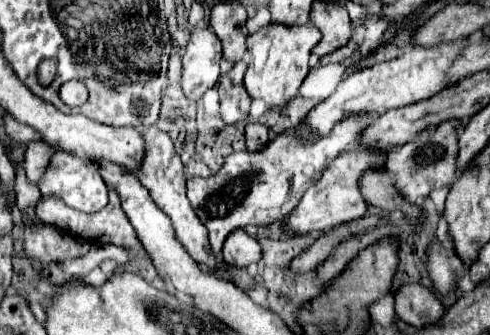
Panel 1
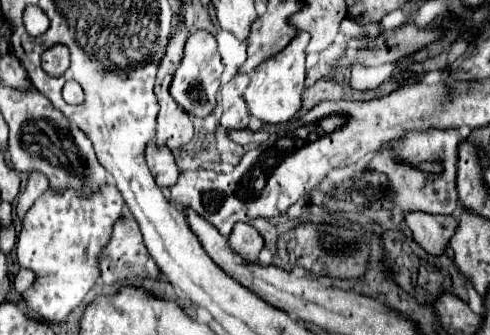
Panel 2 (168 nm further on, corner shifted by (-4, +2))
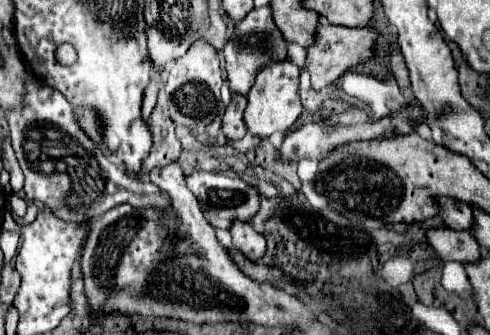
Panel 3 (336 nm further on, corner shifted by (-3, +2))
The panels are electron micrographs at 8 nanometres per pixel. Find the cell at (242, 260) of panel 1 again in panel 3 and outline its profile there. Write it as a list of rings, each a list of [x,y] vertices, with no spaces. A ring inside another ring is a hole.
[[[234,221],[230,227],[230,233],[232,233],[234,249],[244,253],[250,261],[262,259],[262,255],[266,251],[266,239],[250,223]]]

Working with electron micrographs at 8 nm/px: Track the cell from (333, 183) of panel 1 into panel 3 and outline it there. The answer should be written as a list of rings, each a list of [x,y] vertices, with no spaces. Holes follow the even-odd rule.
[[[438,201],[438,219],[452,229],[470,229],[472,209],[464,201]]]

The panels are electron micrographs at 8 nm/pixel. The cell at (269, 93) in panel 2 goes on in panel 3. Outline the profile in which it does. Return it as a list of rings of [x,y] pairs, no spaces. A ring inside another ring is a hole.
[[[290,59],[268,65],[266,69],[262,69],[262,73],[258,73],[256,83],[248,91],[248,105],[244,111],[244,123],[254,135],[268,137],[276,131],[286,133],[300,117],[302,103],[298,97],[298,75],[300,75],[300,67],[294,65]]]

